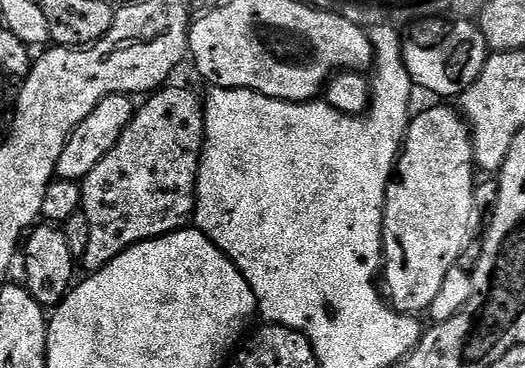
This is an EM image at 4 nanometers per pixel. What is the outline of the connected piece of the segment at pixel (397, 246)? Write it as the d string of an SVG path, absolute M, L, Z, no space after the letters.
M428 108L409 119L396 167L388 181L388 192L384 195L382 280L384 276L388 283L391 307L405 314L420 314L431 306L447 272L457 267L459 260L456 259L463 254L468 240L468 227L476 208L476 196L472 193L474 141L465 117L457 109L456 112L452 108Z

